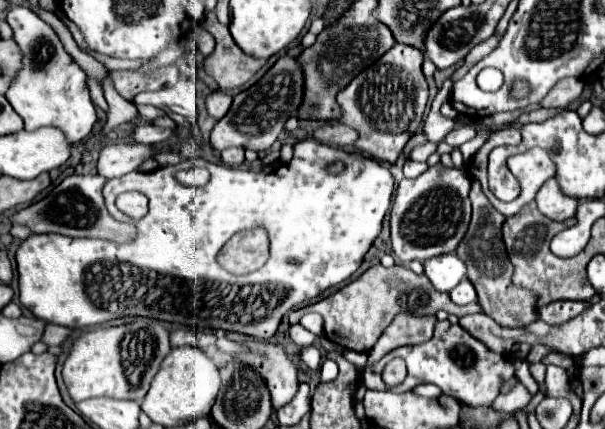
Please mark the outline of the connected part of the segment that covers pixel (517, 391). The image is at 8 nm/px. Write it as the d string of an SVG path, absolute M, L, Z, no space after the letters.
M518 383L508 395L500 395L494 403L494 409L496 411L506 411L506 413L512 413L516 409L524 409L532 399L532 393L522 385Z

